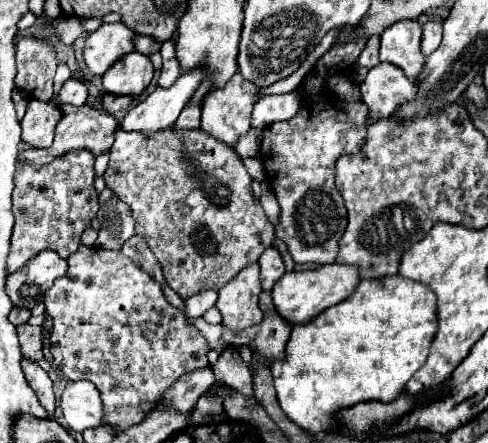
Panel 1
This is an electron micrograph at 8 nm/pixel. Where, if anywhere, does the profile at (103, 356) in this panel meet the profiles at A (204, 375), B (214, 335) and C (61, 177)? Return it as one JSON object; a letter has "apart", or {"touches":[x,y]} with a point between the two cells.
{"A":{"touches":[178,379]},"B":{"touches":[200,332]},"C":{"touches":[74,251]}}

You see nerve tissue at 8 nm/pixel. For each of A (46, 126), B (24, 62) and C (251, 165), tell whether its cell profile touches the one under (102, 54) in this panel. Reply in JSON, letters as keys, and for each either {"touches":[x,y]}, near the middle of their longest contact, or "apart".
{"A":"apart","B":"apart","C":"apart"}

